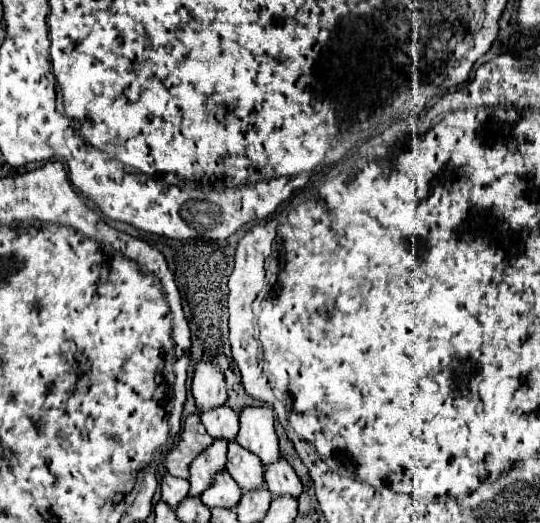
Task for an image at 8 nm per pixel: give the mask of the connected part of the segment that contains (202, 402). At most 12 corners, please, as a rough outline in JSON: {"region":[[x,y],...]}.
{"region":[[214,360],[192,380],[196,410],[226,404],[224,376]]}

